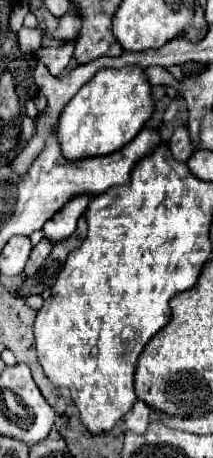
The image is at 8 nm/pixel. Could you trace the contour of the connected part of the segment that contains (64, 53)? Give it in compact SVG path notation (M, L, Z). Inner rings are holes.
M74 42L64 44L64 46L42 46L36 52L36 56L40 62L44 62L48 66L50 74L60 76L72 58L72 46L74 46Z

